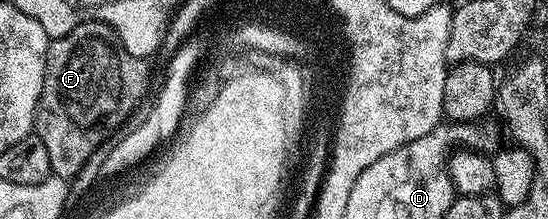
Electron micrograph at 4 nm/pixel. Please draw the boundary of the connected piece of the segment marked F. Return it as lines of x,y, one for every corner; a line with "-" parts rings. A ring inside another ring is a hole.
77,24
67,36
51,43
34,132
48,149
53,175
73,181
94,152
130,119
148,92
150,72
146,64
143,57
123,50
107,24

